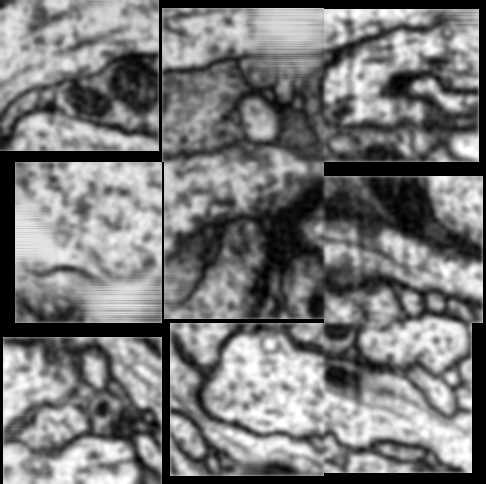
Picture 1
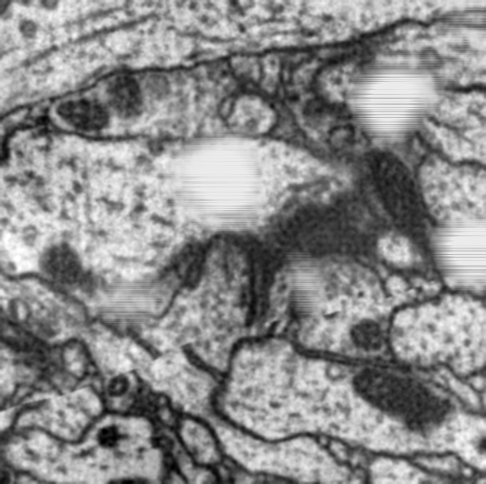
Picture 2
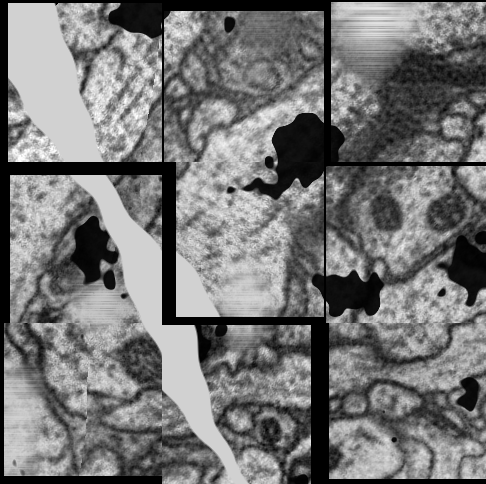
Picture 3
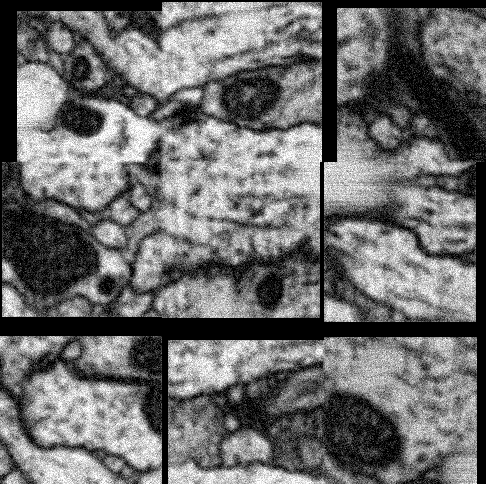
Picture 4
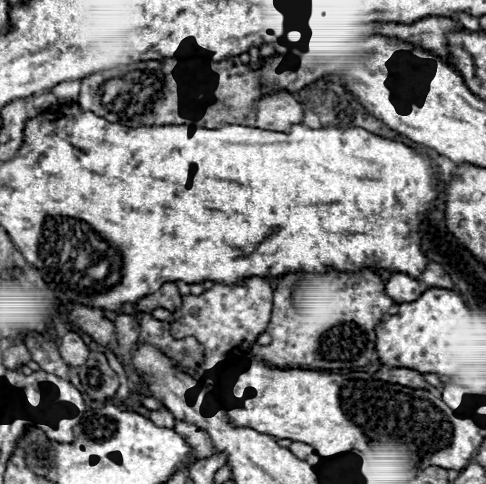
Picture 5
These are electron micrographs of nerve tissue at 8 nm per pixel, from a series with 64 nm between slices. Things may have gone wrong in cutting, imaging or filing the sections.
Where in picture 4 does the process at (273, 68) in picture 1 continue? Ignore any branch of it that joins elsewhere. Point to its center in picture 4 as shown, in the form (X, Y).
(236, 394)

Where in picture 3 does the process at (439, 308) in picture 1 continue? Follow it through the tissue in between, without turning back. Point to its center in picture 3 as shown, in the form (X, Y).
(461, 107)

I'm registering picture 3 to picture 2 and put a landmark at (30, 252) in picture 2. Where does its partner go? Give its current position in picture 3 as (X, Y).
(123, 372)

